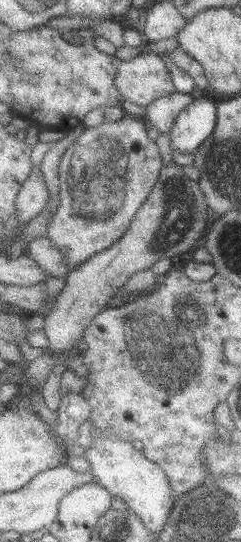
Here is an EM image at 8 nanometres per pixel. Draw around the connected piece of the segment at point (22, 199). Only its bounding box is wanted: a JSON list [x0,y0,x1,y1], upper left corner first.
[17,167,51,224]

